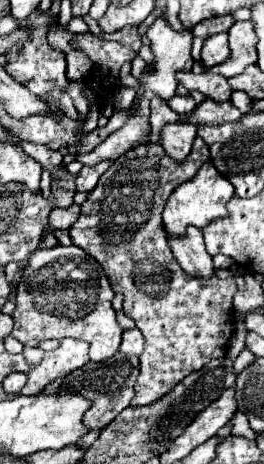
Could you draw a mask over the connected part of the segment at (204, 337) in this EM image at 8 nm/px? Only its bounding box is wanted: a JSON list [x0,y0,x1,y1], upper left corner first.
[70,138,241,406]

